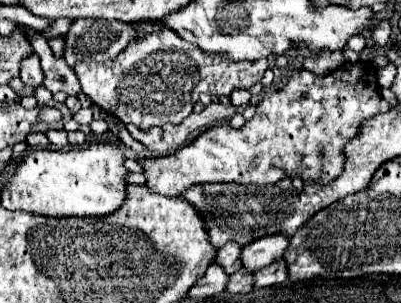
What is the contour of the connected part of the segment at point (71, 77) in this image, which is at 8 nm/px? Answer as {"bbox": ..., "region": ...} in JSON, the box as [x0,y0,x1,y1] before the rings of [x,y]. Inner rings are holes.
{"bbox":[17,25,80,95],"region":[[[17,25],[17,27],[26,30],[29,29],[28,37],[30,39],[30,43],[34,52],[39,56],[42,71],[44,71],[44,87],[46,87],[46,89],[50,89],[52,93],[56,93],[56,91],[64,91],[66,95],[78,95],[78,93],[80,93],[80,85],[78,85],[78,79],[76,79],[76,75],[74,75],[74,71],[64,63],[64,59],[54,57],[48,45],[48,40],[29,27],[21,25]]]}

